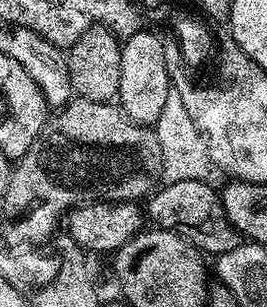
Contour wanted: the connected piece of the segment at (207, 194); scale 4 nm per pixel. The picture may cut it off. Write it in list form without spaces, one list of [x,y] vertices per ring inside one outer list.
[[[180,180],[155,189],[149,195],[144,210],[155,227],[171,230],[184,240],[191,242],[197,250],[206,256],[217,256],[232,252],[232,248],[243,245],[244,239],[238,229],[228,220],[222,207],[222,196],[217,189],[213,190],[206,180]]]

